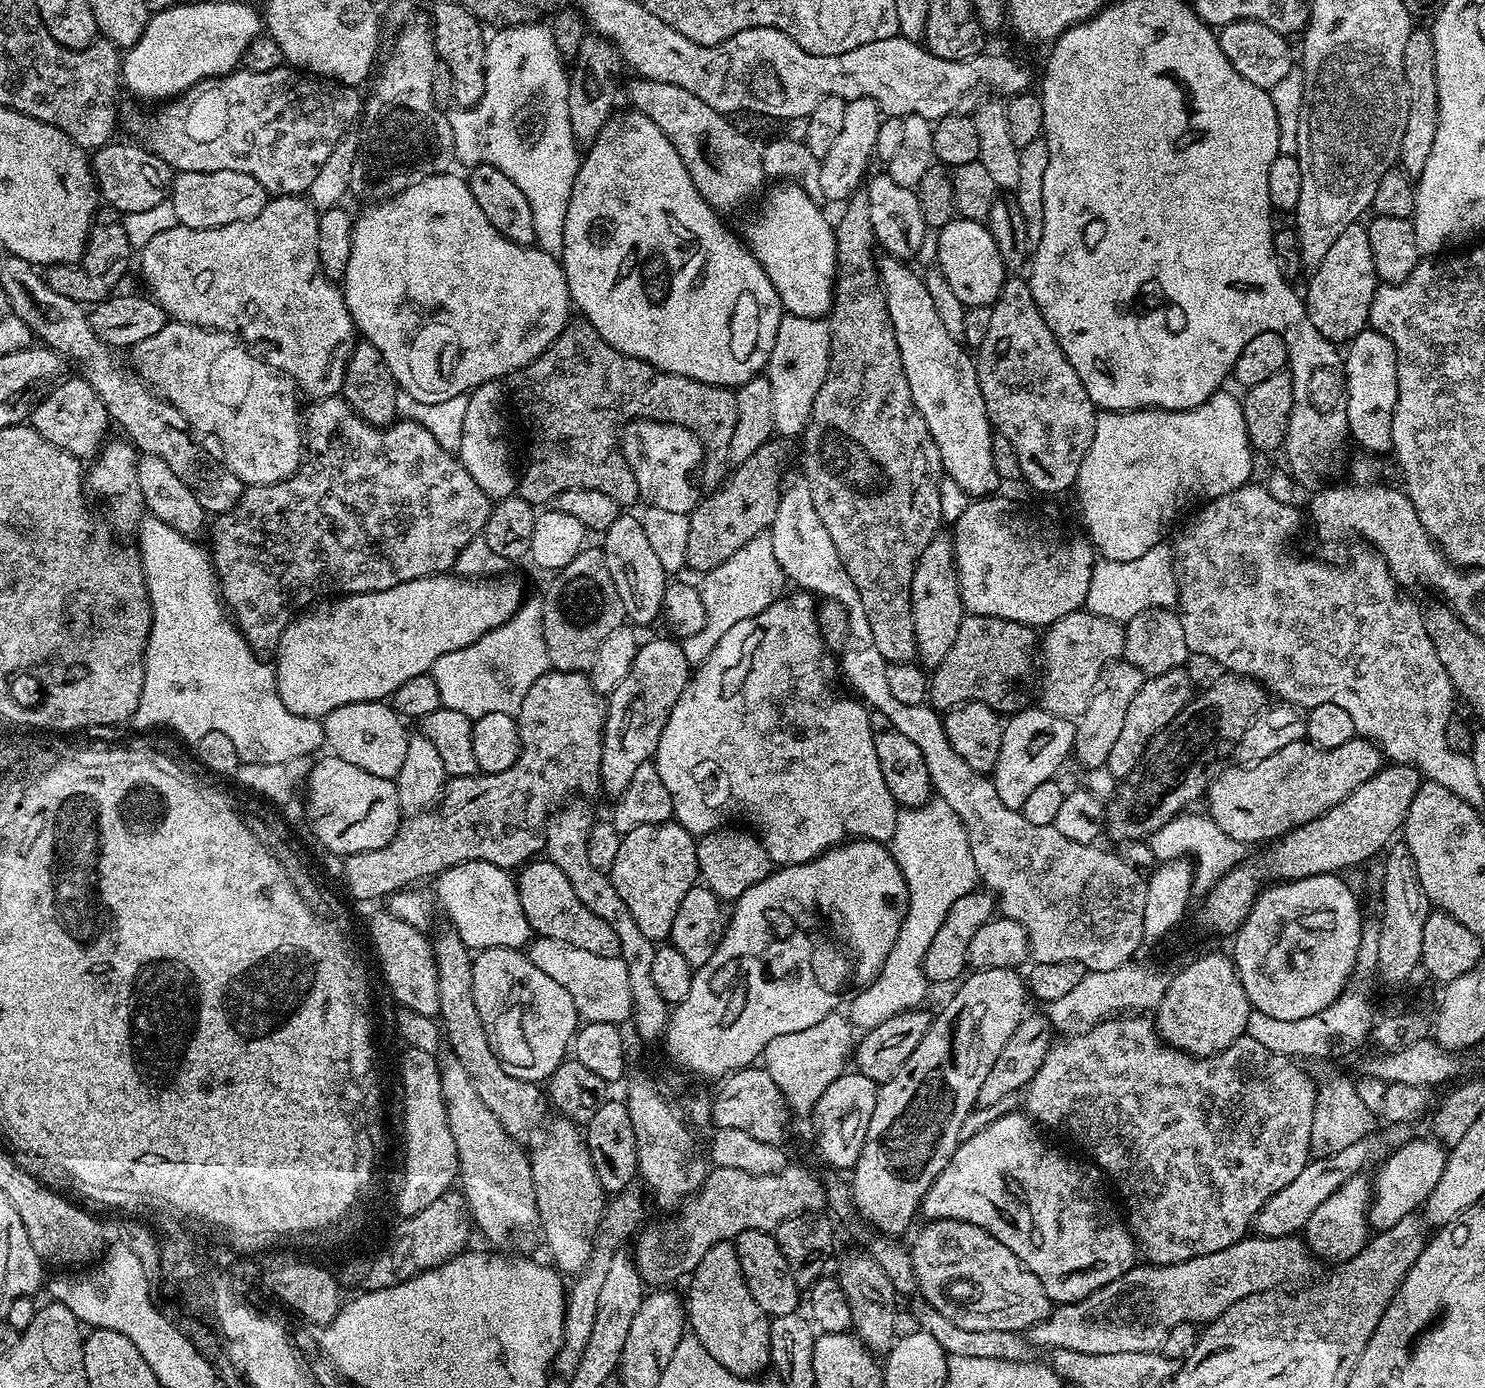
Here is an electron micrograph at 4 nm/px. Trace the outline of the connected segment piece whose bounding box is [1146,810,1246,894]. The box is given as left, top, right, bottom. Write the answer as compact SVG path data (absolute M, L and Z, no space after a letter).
M1185 810L1179 816L1166 822L1154 834L1148 837L1146 843L1157 861L1179 860L1190 858L1194 865L1194 875L1192 887L1197 893L1207 894L1216 885L1217 880L1223 878L1225 874L1235 868L1241 860L1245 859L1245 845L1238 843L1230 834L1226 834L1212 821L1212 817L1207 814L1192 812L1196 810Z

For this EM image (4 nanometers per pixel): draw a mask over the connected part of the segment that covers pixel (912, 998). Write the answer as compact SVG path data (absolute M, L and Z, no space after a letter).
M933 798L927 804L917 808L904 808L897 811L890 851L906 878L908 909L904 912L904 921L896 930L894 946L888 948L886 962L880 966L879 974L867 981L857 991L860 993L848 1004L846 1017L853 1029L856 1030L882 1026L882 1022L886 1022L886 1018L894 1018L894 1014L906 1012L909 1008L919 1008L925 1003L924 995L927 994L928 988L930 989L930 982L924 977L923 969L926 950L930 950L930 942L934 942L934 934L938 934L938 926L942 926L942 922L946 922L946 914L950 914L950 906L954 906L954 902L958 902L958 898L974 891L978 884L974 854L970 854L970 842L966 838L966 830L962 826L958 814L950 808L945 800Z

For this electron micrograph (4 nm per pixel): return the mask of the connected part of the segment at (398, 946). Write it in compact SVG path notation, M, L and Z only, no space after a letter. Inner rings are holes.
M381 910L368 924L372 935L372 948L376 951L376 960L380 963L380 972L392 991L395 1002L401 1008L414 1010L415 1014L439 1017L438 972L432 953L432 940L424 937L421 929L410 926L393 912Z

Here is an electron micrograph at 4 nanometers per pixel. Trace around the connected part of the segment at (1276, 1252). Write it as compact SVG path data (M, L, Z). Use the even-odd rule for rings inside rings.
M1252 1234L1237 1244L1226 1246L1226 1250L1218 1250L1214 1254L1195 1256L1177 1264L1154 1264L1143 1266L1144 1268L1134 1266L1129 1272L1114 1278L1114 1282L1094 1290L1094 1294L1078 1302L1055 1305L1045 1320L1027 1329L1026 1336L1035 1347L1037 1344L1045 1350L1061 1348L1078 1350L1082 1354L1154 1352L1163 1349L1166 1334L1170 1334L1170 1330L1174 1330L1178 1322L1204 1326L1218 1319L1230 1306L1234 1306L1234 1302L1250 1294L1280 1290L1285 1286L1307 1281L1304 1279L1312 1272L1312 1262L1314 1256L1299 1235L1269 1239L1266 1236Z

